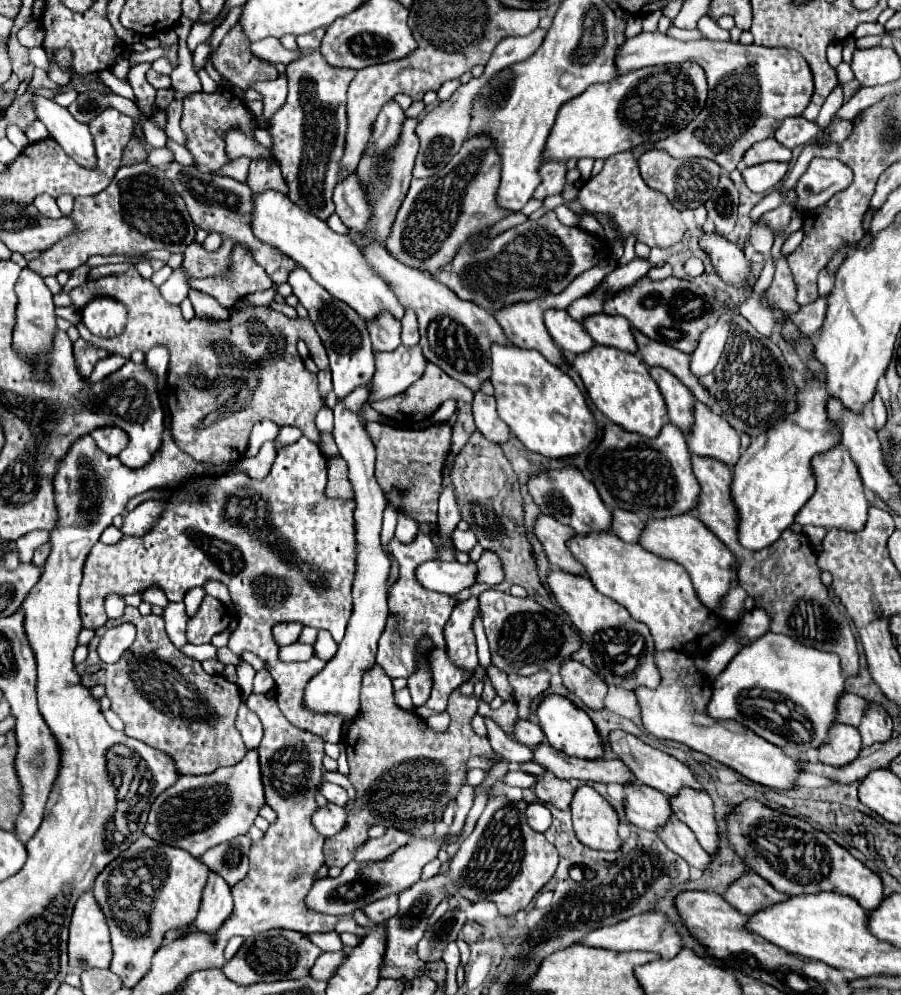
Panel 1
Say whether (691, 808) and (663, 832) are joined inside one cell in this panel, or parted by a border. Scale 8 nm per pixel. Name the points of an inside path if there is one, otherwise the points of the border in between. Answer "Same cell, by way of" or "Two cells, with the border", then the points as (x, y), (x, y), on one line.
Two cells, with the border (673, 815), (691, 828), (699, 844), (705, 849), (705, 852), (712, 855)

